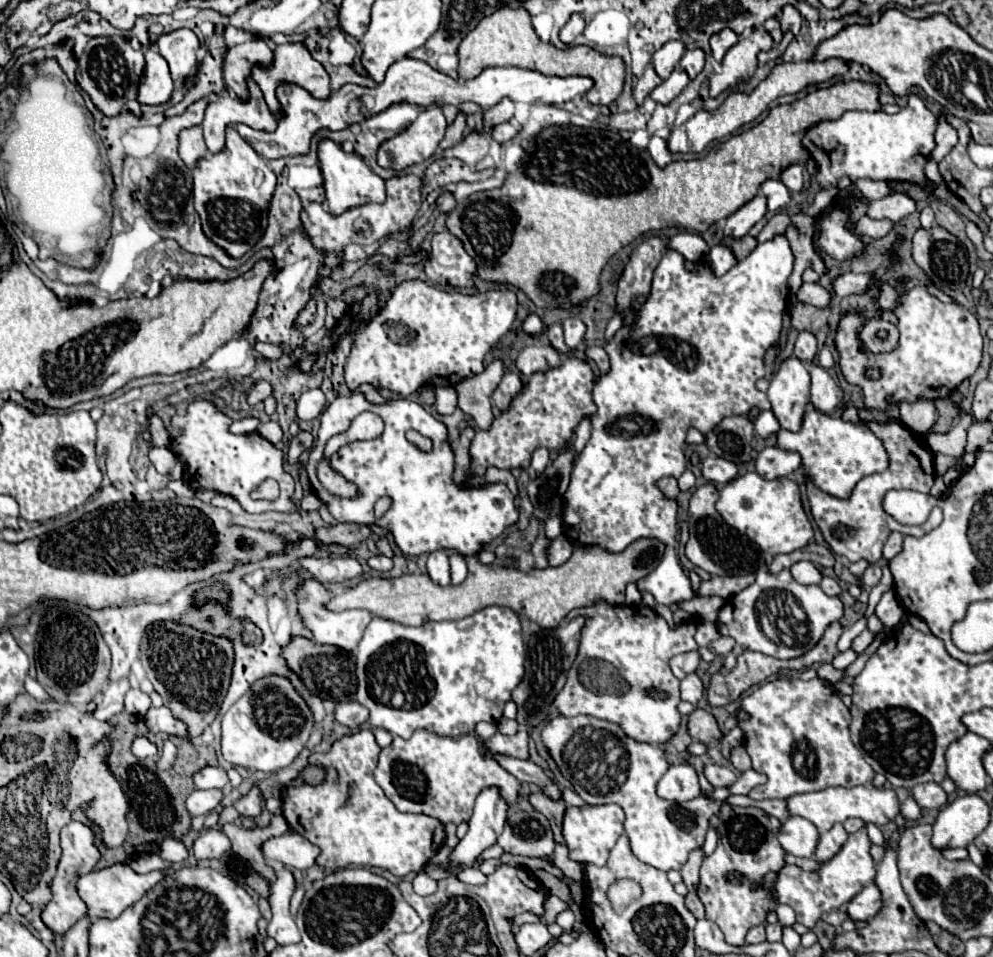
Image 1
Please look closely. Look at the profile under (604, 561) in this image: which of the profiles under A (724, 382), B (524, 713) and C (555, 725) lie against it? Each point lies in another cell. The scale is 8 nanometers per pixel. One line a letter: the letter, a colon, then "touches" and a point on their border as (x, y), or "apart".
A: touches (629, 545)
B: touches (552, 628)
C: apart

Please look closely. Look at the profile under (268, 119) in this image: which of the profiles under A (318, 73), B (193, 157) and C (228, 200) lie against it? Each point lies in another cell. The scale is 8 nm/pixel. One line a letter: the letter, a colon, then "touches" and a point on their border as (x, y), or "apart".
A: touches (263, 98)
B: touches (203, 139)
C: touches (225, 141)

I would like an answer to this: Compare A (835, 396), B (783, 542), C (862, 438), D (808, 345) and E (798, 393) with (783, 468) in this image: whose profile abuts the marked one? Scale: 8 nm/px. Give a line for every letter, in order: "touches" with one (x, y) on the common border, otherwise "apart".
A: apart
B: touches (771, 479)
C: touches (792, 451)
D: apart
E: apart

